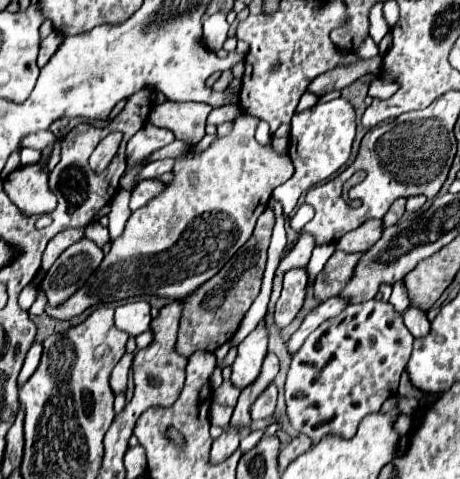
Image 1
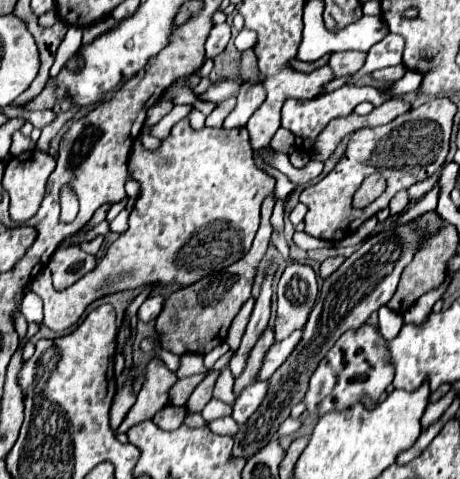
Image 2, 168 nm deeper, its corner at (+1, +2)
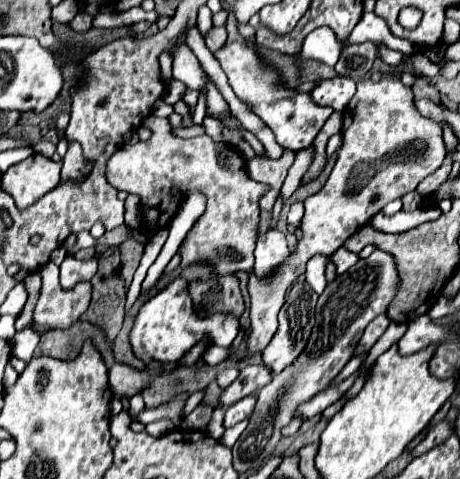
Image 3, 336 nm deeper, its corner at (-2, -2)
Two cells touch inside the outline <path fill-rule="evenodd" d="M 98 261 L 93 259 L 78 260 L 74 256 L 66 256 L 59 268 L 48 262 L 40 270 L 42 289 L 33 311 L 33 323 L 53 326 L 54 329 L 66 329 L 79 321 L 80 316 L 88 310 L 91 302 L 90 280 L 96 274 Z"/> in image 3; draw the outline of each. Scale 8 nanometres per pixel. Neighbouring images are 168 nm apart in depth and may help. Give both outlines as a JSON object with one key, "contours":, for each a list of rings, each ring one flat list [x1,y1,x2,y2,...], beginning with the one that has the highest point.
{"contours":[[[66,256,58,269,59,282,64,289,71,289,80,282,89,282,96,274,98,261,93,259,78,260,74,256]],[[52,262,40,270,42,289,33,311,33,323,66,329,79,321,91,302,90,282,80,282,64,289,59,282,59,272]]]}

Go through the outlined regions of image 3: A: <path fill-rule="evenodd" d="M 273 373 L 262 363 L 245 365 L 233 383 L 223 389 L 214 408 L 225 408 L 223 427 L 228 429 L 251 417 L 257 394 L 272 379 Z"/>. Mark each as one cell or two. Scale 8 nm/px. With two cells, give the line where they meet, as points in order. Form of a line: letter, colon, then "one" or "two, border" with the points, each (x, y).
A: two, border (255, 395), (244, 396), (225, 408)

